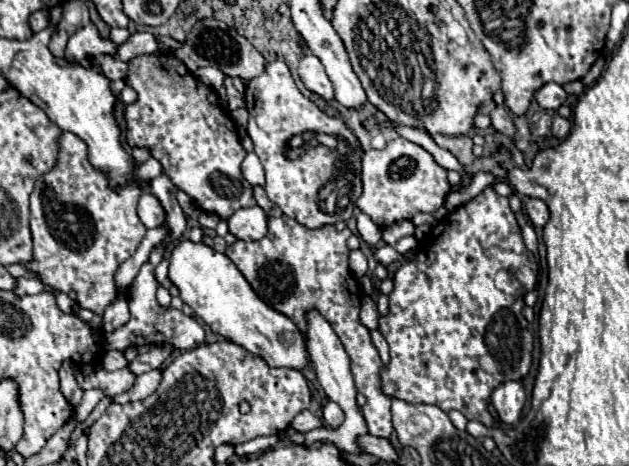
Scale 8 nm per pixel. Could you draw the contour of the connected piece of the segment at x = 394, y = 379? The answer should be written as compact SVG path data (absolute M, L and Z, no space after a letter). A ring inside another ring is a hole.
M496 177L496 181L478 197L450 211L436 223L432 233L438 237L434 237L432 243L426 243L414 261L404 263L396 271L394 291L390 293L390 313L380 317L380 333L390 345L390 365L382 369L382 391L388 397L404 399L408 403L436 405L446 413L458 409L466 419L478 419L486 427L494 425L494 419L488 413L492 389L510 379L524 379L530 371L534 337L530 323L522 317L522 295L534 289L538 277L538 263L522 241L508 199L494 191L494 185L500 181L504 179ZM506 269L512 271L522 285L514 295L506 295L494 287L494 275Z

